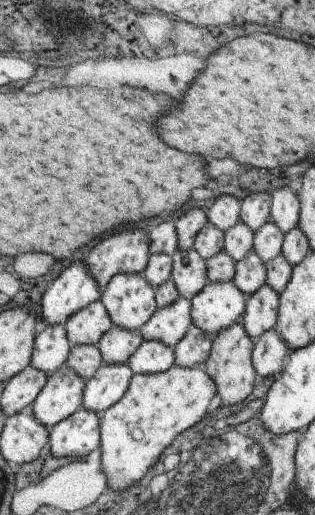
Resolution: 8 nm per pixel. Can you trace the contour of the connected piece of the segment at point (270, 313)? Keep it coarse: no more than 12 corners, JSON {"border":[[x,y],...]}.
{"border":[[264,285],[247,297],[240,322],[256,341],[275,327],[279,294]]}

